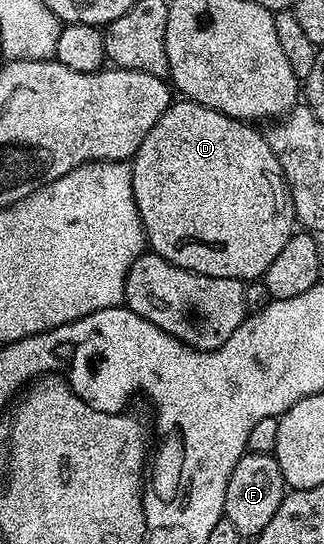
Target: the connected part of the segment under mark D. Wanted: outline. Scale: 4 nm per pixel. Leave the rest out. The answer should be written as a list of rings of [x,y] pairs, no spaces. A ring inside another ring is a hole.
[[[186,99],[176,100],[163,112],[161,119],[157,119],[153,131],[149,131],[149,135],[145,135],[145,143],[141,143],[141,147],[129,161],[133,199],[137,203],[137,211],[143,224],[145,241],[150,252],[156,253],[158,257],[164,257],[177,267],[201,275],[220,277],[221,279],[237,279],[244,283],[262,278],[269,263],[273,263],[273,259],[277,259],[281,247],[285,247],[285,243],[289,243],[292,233],[296,232],[297,218],[291,198],[291,189],[287,186],[287,180],[281,171],[281,163],[269,147],[266,136],[262,132],[258,133],[255,129],[258,128],[254,124],[238,121],[221,111],[213,111],[209,107],[199,105],[196,101]]]

